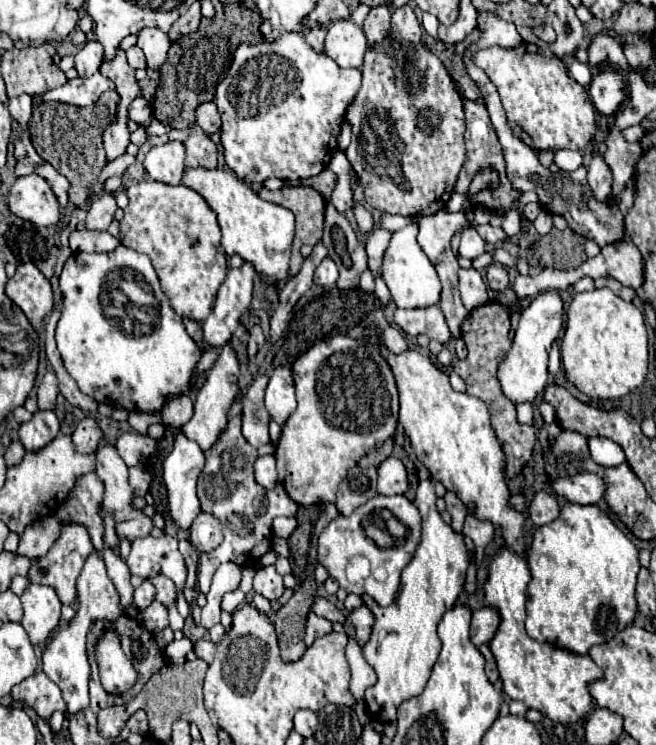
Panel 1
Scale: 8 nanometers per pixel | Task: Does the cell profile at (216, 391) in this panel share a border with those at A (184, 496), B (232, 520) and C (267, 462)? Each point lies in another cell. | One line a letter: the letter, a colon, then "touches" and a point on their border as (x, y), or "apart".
A: touches (193, 441)
B: touches (218, 437)
C: apart

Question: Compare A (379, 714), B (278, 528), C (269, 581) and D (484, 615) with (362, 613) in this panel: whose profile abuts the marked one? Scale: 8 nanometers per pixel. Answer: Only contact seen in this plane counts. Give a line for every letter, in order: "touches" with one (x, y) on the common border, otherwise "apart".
A: touches (373, 622)
B: apart
C: apart
D: apart

